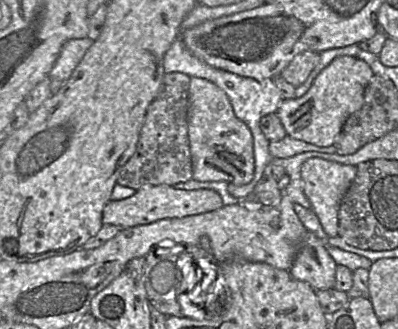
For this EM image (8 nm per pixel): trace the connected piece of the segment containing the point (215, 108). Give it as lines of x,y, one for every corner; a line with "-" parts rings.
191,77
189,85
188,137
193,165
193,180
247,184
254,175
253,136
238,119
226,93
209,80

